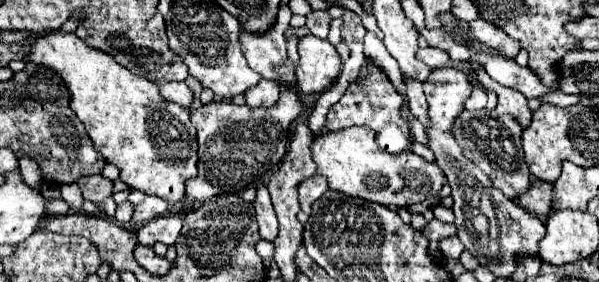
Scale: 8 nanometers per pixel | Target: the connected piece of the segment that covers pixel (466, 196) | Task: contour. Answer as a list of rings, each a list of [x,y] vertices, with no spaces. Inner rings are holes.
[[[439,68],[429,74],[427,82],[423,82],[423,90],[427,96],[431,122],[425,128],[429,136],[427,148],[435,154],[435,164],[445,172],[447,184],[451,186],[457,236],[463,242],[465,250],[469,250],[469,254],[477,258],[481,266],[517,266],[521,258],[539,258],[539,240],[545,234],[545,224],[537,216],[523,210],[517,202],[509,200],[501,190],[491,186],[491,180],[479,170],[479,166],[465,158],[461,146],[455,142],[453,124],[455,118],[465,110],[465,100],[473,90],[473,82],[469,82],[469,78],[461,70]],[[477,218],[483,218],[483,222],[487,224],[475,226]]]

